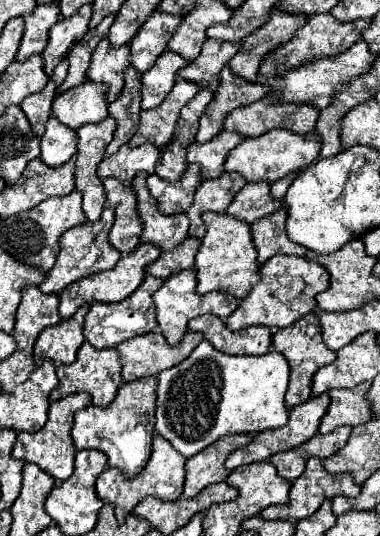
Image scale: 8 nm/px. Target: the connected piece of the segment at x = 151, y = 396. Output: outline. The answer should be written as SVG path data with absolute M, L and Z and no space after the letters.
M142 377L118 389L118 397L108 407L90 405L74 415L72 439L76 449L98 449L108 457L108 465L120 469L126 477L138 475L152 455L156 411L156 377Z

